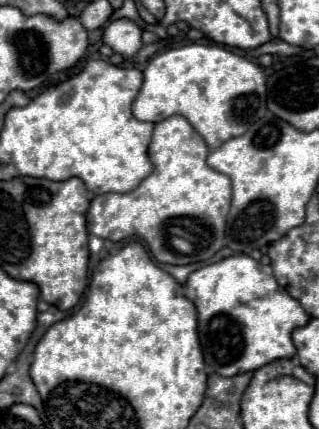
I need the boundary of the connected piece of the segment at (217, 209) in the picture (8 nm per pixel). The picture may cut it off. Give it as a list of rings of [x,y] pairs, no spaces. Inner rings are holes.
[[[170,117],[154,125],[152,141],[148,147],[148,157],[154,171],[138,185],[136,191],[118,195],[98,195],[92,199],[88,209],[88,233],[108,241],[122,241],[126,237],[140,237],[148,243],[154,259],[158,263],[170,265],[188,265],[196,261],[210,259],[216,251],[224,247],[224,227],[226,215],[230,211],[230,179],[206,165],[208,147],[204,139],[192,129],[192,125],[184,117]]]

